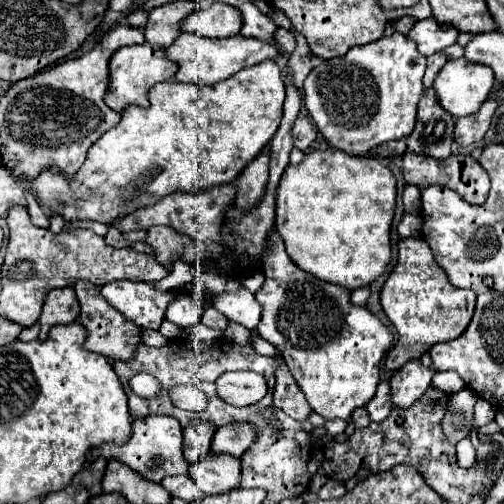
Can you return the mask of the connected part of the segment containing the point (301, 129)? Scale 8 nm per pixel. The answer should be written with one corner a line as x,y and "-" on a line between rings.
298,117
294,121
294,127
292,127
292,135
294,135
294,147
300,149
300,151
306,151
310,147
310,143
316,139
316,129
312,127
312,123
308,119
302,119

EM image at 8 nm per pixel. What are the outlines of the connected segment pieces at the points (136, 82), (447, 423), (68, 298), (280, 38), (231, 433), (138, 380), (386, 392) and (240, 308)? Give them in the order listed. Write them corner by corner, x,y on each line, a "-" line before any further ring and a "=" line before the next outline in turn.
148,43
122,47
110,59
110,89
104,97
104,103
118,113
122,113
130,105
148,107
148,89
160,81
170,81
176,71
178,65
174,61
168,61
162,49
154,49
=
468,387
450,395
446,413
458,413
458,429
454,429
454,419
450,421
448,417
444,417
444,433
450,443
456,445
458,441
466,439
470,435
470,431
474,429
472,417
474,417
476,399
478,399
478,395
474,395
474,391
470,391
=
62,287
62,289
54,289
46,295
44,299
44,307
42,307
42,313
40,313
40,335
38,339
44,341
50,333
52,327
56,325
68,325
72,321
76,321
80,313
80,307
78,307
78,299
76,299
76,293
72,287
=
278,29
274,33
274,41
278,43
278,47
284,51
284,53
292,53
294,47
296,47
296,41
294,41
294,35
290,31
284,31
284,29
=
232,423
218,427
212,439
212,453
226,453
240,457
254,441
254,427
246,423
=
136,373
136,375
130,379
130,389
132,389
138,397
150,399
150,397
158,395
158,389
162,389
162,385
158,383
158,379
154,379
154,375
=
382,381
378,385
378,391
374,395
374,399
366,405
366,411
370,415
372,421
382,421
390,415
390,409
392,409
392,403
390,403
390,387
388,387
388,381
=
240,287
236,293
222,293
214,297
214,307
232,321
238,321
246,329
256,329
262,317
262,305
256,303
256,297

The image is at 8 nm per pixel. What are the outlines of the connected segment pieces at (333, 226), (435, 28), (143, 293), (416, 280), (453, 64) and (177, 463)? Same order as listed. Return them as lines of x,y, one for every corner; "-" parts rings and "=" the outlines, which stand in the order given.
326,149
326,151
312,151
306,153
300,165
288,165
282,173
278,191
276,191
276,231
284,241
286,253
290,255
292,263
298,265
302,271
314,275
316,279
322,279
326,283
334,283
340,285
348,291
366,287
368,283
372,283
376,277
380,277
386,269
386,265
390,263
390,225
392,225
392,217
394,217
394,207
396,207
396,179
392,177
390,169
386,169
376,157
354,157
342,151
334,151
334,149
=
434,17
418,21
412,27
412,31
408,33
408,37
416,41
418,51
424,57
444,51
446,47
454,45
458,35
460,35
460,31
456,27
450,27
450,23
438,23
=
130,280
110,281
100,293
128,321
144,329
158,329
164,321
166,307
178,297
175,292
156,289
154,283
=
410,237
398,243
398,263
380,291
380,305
398,331
398,341
384,363
386,369
396,371
408,361
420,359
432,345
460,337
474,315
476,293
454,287
436,263
428,243
422,237
=
454,59
436,75
434,91
444,111
452,117
466,117
476,113
488,99
492,83
494,73
490,67
466,59
=
148,415
144,419
136,419
132,427
132,437
128,443
124,445
106,443
106,445
94,447
88,453
87,461
91,463
100,455
106,459
116,459
124,463
134,473
138,473
144,479
150,479
152,483
160,483
168,475
188,473
188,463
182,457
182,427
176,419
166,417
166,415

